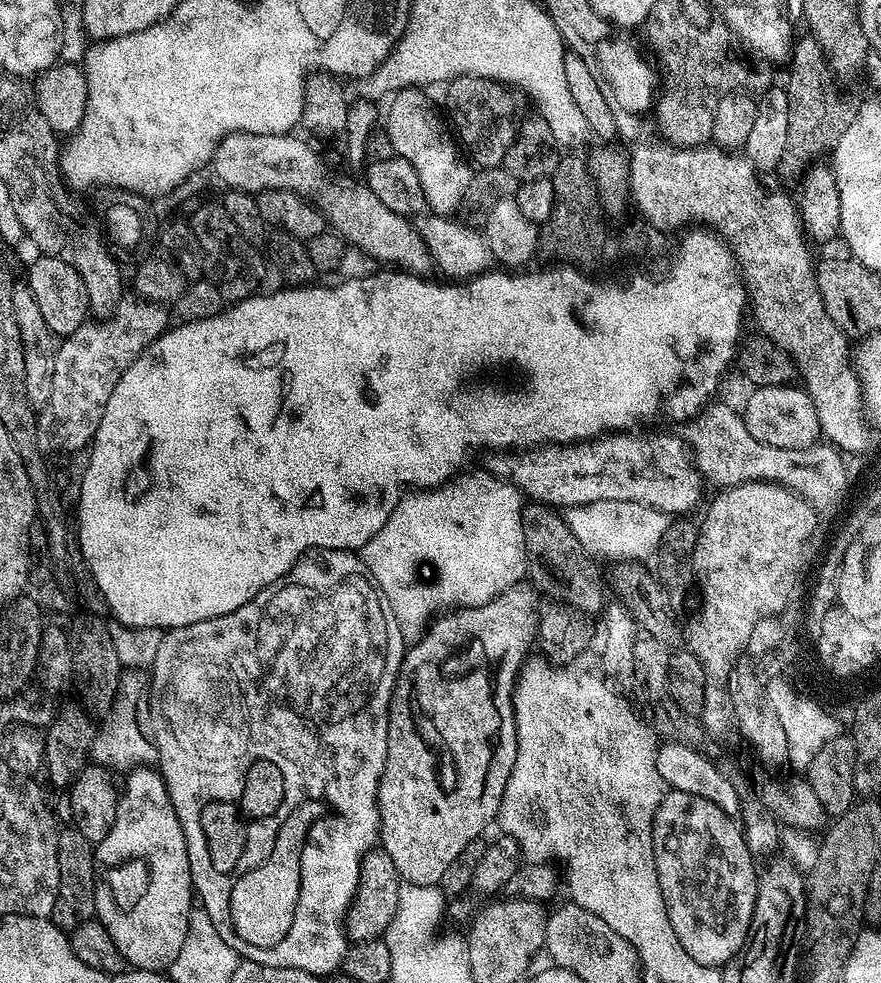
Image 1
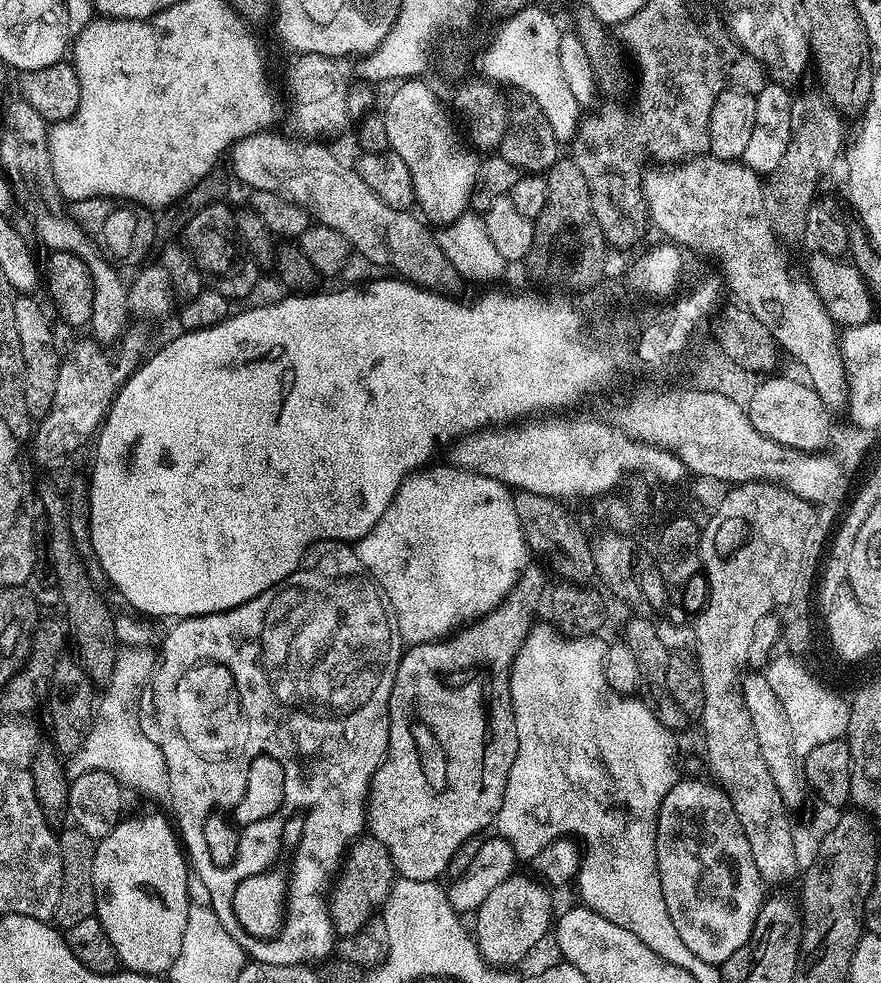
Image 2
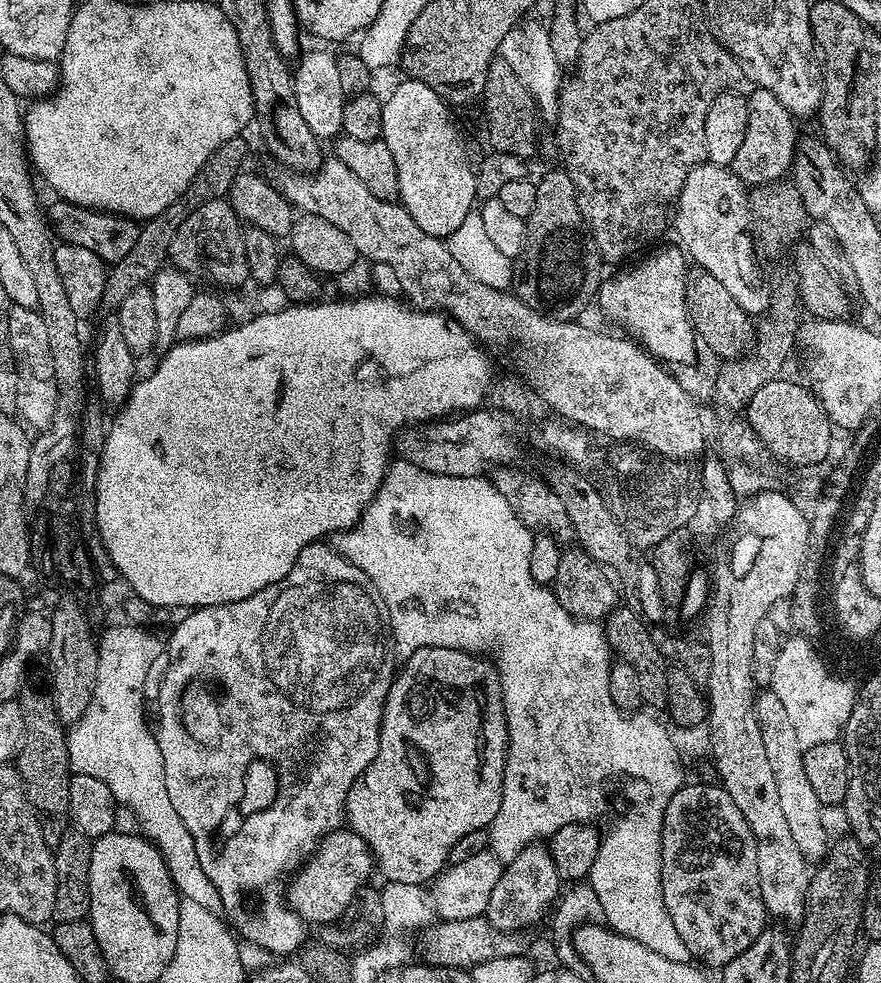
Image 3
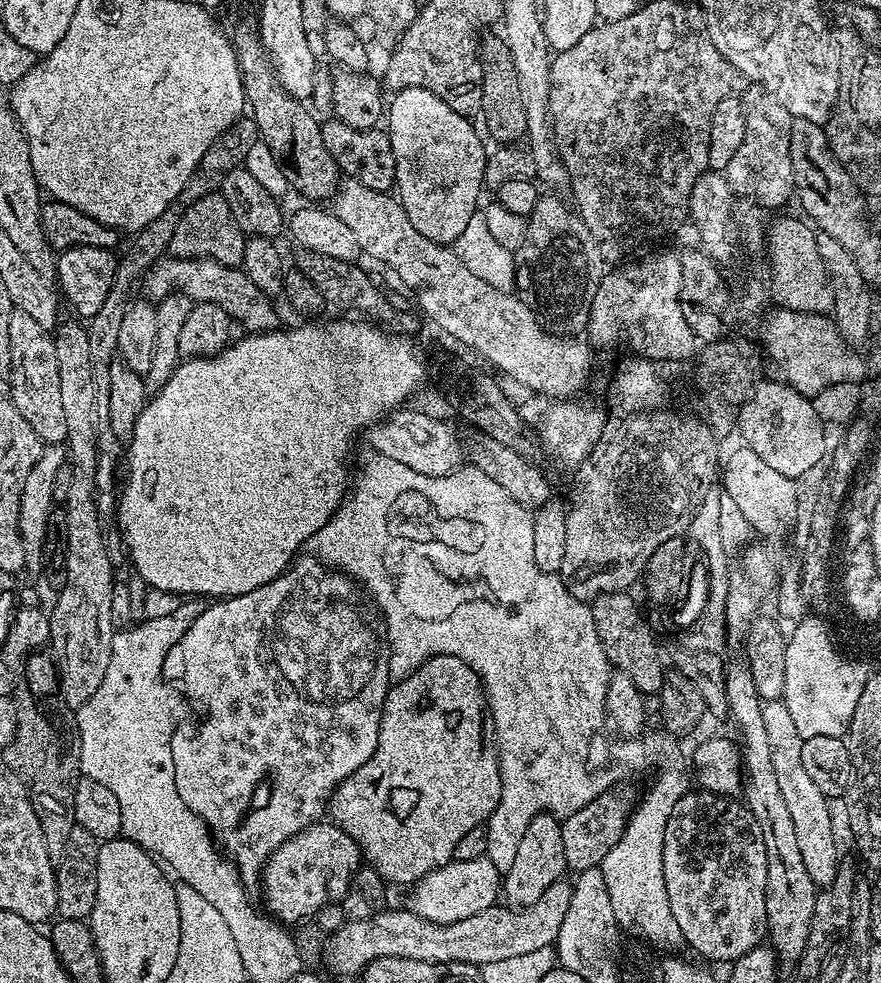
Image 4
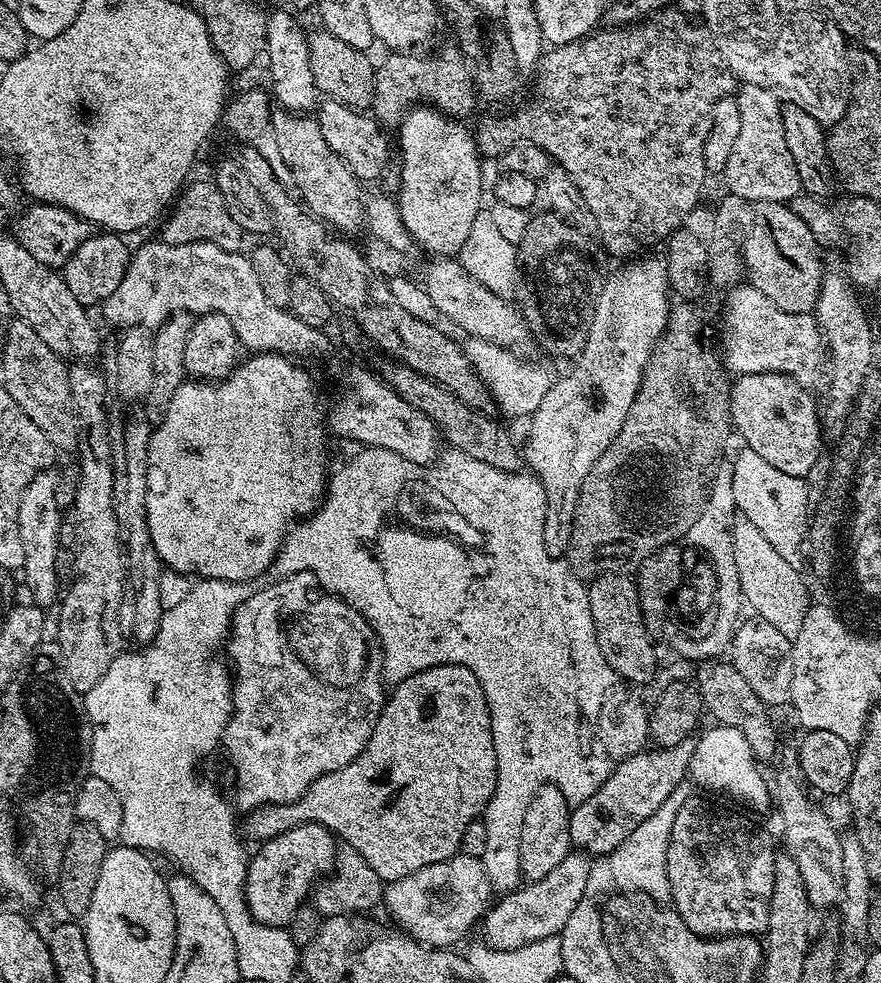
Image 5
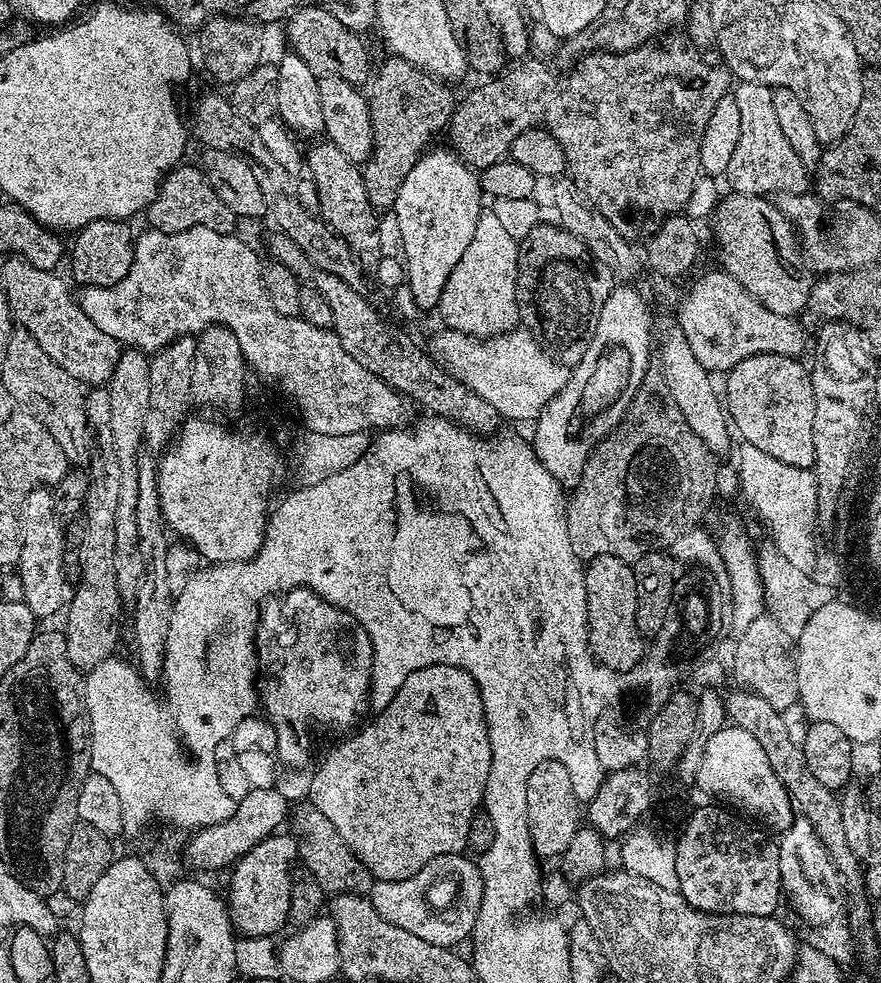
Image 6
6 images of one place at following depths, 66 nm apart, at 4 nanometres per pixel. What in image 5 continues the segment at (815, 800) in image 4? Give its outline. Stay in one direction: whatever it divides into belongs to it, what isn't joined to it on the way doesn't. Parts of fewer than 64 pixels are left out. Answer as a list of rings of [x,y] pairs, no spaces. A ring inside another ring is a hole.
[[[795,751],[788,752],[774,780],[774,804],[784,815],[784,844],[787,855],[798,862],[798,871],[808,891],[808,900],[813,909],[835,909],[843,898],[843,854],[841,833],[836,833],[832,820],[811,800],[810,789],[804,782],[804,775]]]

